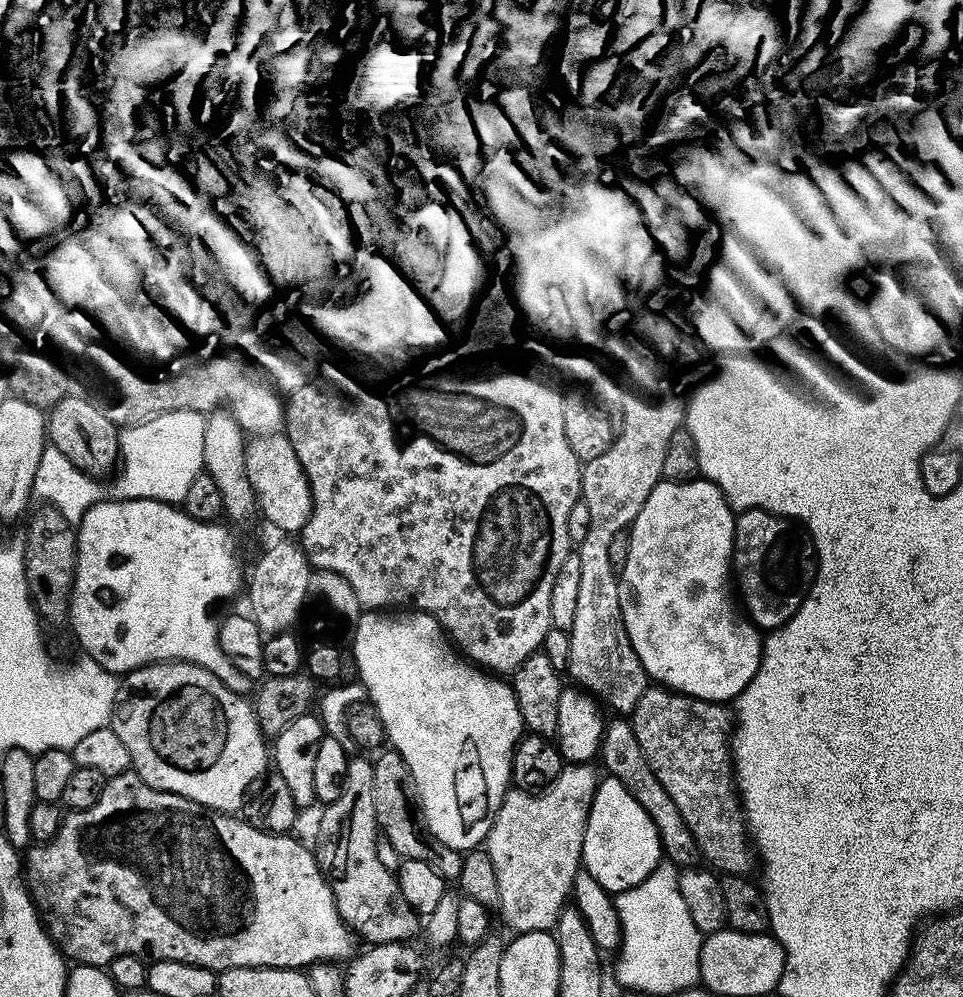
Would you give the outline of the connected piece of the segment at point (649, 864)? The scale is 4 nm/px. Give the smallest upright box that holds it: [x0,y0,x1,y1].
[582,786,660,894]

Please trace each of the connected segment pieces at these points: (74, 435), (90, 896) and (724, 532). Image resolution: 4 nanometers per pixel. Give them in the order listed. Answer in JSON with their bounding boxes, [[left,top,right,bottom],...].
[[46,395,120,478],[22,770,354,974],[618,478,761,702]]

